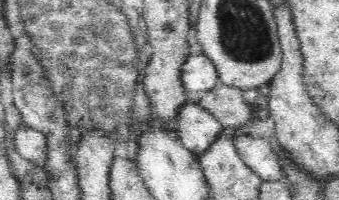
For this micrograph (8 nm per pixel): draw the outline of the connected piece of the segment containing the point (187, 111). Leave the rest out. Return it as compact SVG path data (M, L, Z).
M187 102L177 116L176 138L180 144L201 158L207 148L217 141L225 129L212 114L209 114L199 103Z

